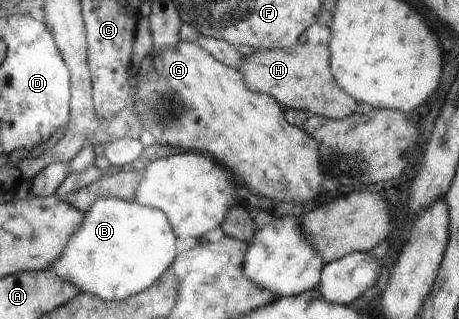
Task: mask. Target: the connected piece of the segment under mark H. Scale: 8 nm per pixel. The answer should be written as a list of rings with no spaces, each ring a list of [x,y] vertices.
[[[298,45],[292,49],[258,49],[248,59],[248,63],[242,65],[242,75],[246,75],[244,81],[250,87],[254,87],[254,91],[274,95],[274,99],[278,99],[282,107],[294,107],[332,119],[344,119],[356,109],[354,99],[342,93],[342,89],[334,83],[328,69],[328,49],[324,45]]]

